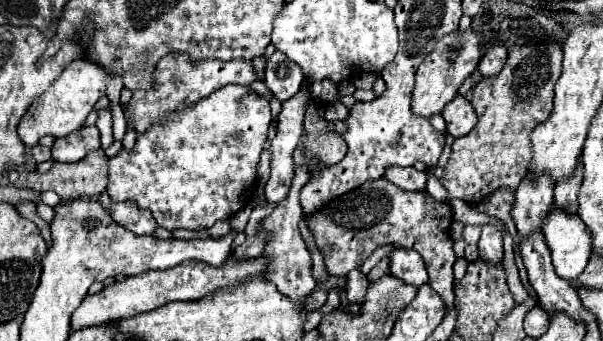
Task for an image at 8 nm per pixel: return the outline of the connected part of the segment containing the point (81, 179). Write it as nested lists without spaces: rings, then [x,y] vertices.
[[[100,148],[98,152],[90,152],[84,160],[66,164],[66,162],[52,162],[48,172],[30,172],[28,174],[28,188],[46,192],[56,192],[64,202],[76,200],[80,196],[94,198],[106,188],[106,164],[108,156]]]

